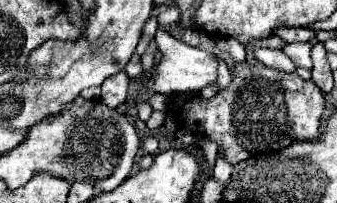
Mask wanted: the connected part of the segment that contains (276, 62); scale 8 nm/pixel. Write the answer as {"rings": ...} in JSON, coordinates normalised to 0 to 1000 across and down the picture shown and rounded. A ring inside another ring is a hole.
{"rings":[[[766,236],[754,266],[769,305],[804,335],[828,335],[840,355],[869,355],[869,305],[864,286],[852,286],[834,246],[801,236]]]}

